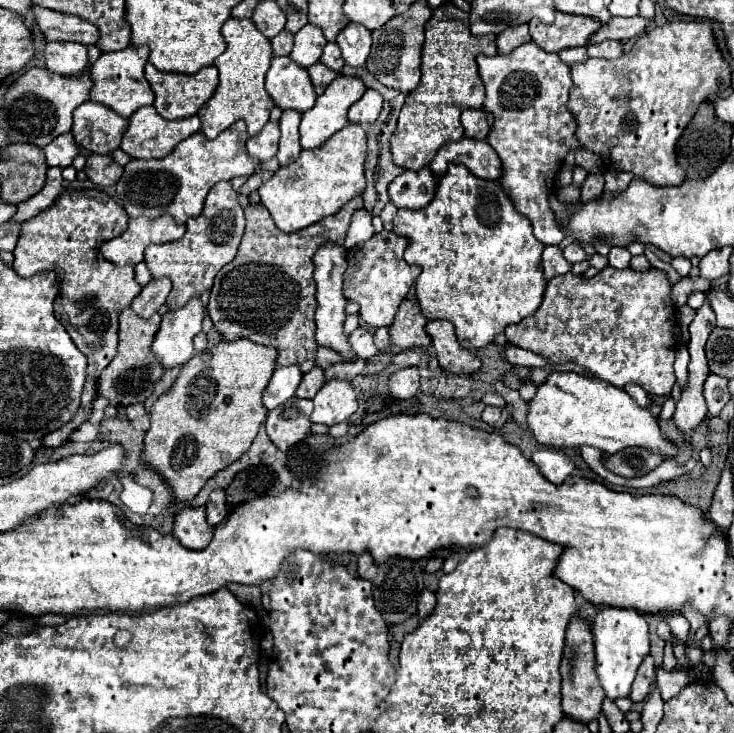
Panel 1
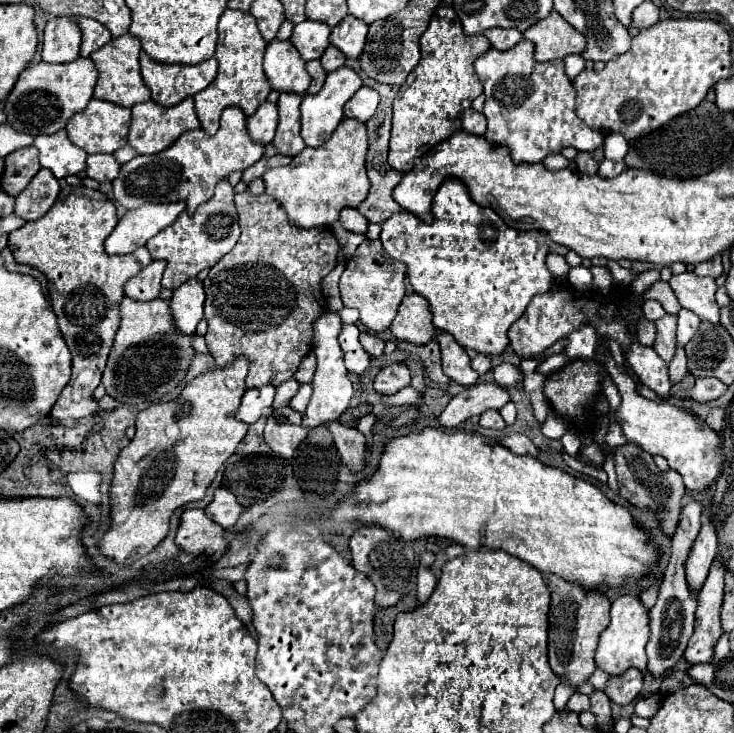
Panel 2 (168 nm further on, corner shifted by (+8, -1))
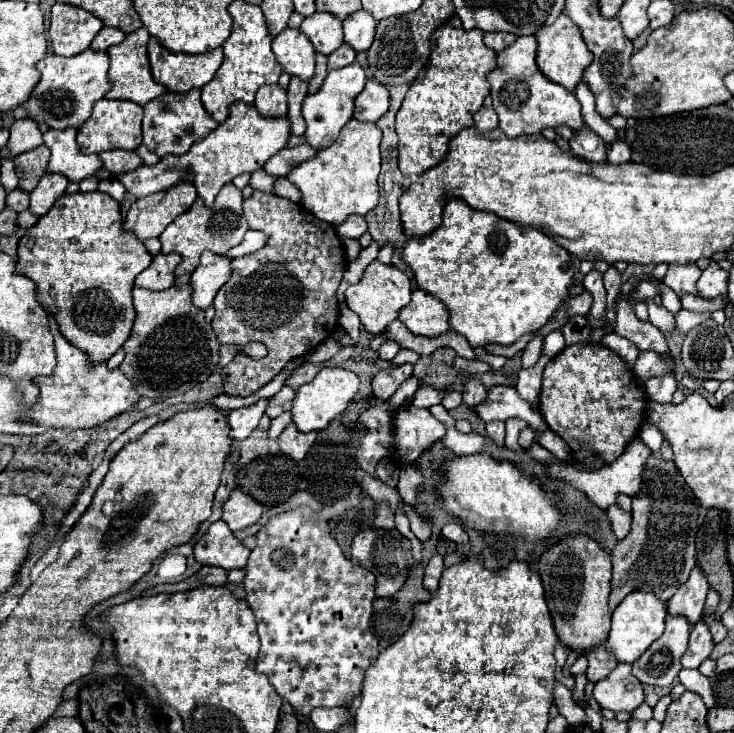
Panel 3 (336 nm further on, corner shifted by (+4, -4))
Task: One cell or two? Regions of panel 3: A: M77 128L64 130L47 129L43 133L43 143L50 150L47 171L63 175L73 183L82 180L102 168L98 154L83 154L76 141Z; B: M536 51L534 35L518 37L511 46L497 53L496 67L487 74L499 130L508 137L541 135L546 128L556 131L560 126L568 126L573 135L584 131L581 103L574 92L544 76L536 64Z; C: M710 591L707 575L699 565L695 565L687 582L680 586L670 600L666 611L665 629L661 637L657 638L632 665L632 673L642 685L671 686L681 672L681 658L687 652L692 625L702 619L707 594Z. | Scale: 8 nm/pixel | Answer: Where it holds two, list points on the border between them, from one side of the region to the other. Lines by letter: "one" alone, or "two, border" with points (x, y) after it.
A: one
B: one
C: two, border (667, 611), (684, 615), (692, 624)

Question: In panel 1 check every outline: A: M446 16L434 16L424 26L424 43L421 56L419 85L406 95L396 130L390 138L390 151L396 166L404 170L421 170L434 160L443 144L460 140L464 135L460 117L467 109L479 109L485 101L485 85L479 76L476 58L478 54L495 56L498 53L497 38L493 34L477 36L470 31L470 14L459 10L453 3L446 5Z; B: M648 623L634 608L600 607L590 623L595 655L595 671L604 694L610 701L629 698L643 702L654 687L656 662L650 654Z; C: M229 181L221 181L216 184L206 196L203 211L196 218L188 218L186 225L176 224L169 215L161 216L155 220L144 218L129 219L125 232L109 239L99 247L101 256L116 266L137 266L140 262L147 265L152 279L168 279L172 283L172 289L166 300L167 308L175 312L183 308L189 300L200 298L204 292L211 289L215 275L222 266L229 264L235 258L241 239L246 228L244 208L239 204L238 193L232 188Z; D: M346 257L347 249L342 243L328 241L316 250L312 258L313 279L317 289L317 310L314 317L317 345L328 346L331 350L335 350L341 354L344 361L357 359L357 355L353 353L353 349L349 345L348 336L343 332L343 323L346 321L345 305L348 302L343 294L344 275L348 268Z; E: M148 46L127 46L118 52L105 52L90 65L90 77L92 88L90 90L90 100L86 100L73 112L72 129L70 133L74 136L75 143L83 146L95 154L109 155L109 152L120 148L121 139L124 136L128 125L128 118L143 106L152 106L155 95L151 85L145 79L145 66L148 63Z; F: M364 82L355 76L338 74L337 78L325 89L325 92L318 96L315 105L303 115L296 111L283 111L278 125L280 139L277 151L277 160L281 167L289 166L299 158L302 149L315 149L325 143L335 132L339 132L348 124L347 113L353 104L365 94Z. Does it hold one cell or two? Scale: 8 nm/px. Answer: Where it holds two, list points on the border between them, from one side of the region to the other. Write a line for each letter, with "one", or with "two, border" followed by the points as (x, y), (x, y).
A: one
B: two, border (649, 653), (642, 659), (636, 669), (630, 687), (630, 696)
C: two, border (186, 225), (179, 239), (149, 245), (143, 251), (144, 261)
D: one
E: two, border (90, 99), (110, 107), (127, 119)
F: two, border (301, 114), (298, 134), (299, 143), (302, 148)

